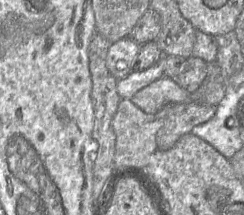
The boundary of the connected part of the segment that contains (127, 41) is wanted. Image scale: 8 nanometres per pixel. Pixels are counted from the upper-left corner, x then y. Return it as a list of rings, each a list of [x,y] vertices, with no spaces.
[[[130,36],[111,43],[106,56],[107,69],[117,80],[126,77],[134,68],[139,50],[140,44]]]

